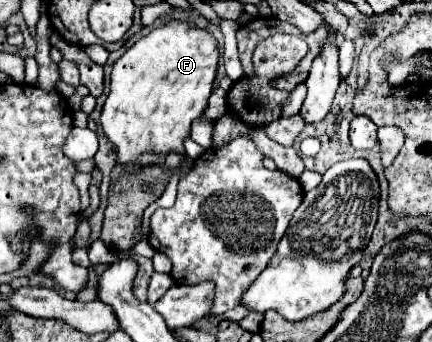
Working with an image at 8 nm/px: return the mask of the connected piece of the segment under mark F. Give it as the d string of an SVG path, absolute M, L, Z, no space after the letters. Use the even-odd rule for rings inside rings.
M167 22L155 28L151 34L139 38L115 64L111 72L111 90L101 108L99 124L105 138L113 144L117 164L137 162L141 154L181 154L185 156L183 142L191 134L191 124L205 114L213 80L219 64L219 44L207 32L185 22Z

